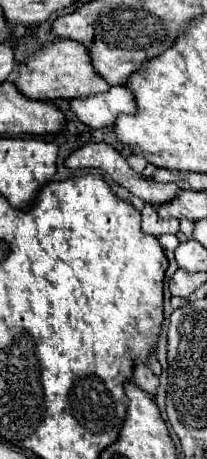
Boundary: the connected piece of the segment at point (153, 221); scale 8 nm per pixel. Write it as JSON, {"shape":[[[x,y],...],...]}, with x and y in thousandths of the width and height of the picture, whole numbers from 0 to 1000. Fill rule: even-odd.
{"shape":[[[700,442],[691,460],[681,460],[681,473],[691,473],[691,503],[710,512],[768,516],[787,508],[836,508],[845,512],[865,503],[865,477],[816,477],[816,481],[778,477],[758,468],[758,460],[739,455],[739,447],[720,447],[720,442]]]}

